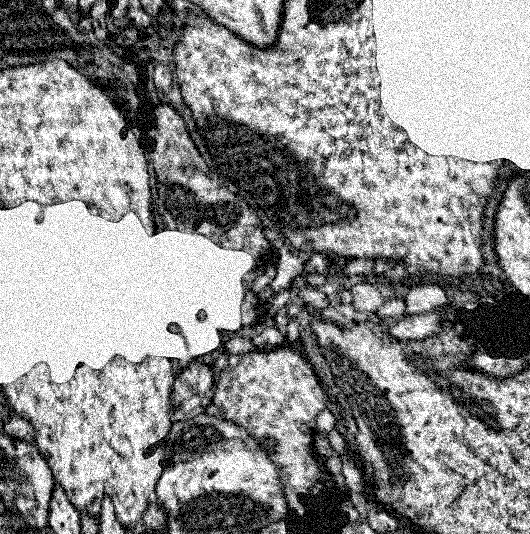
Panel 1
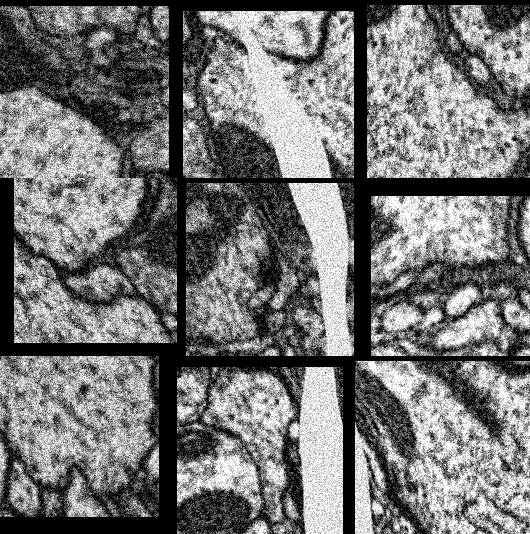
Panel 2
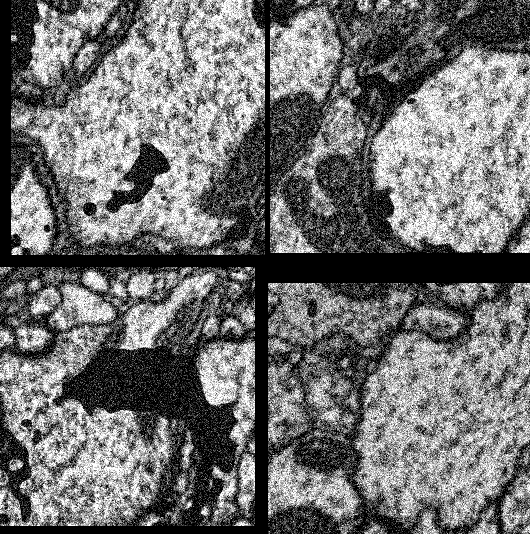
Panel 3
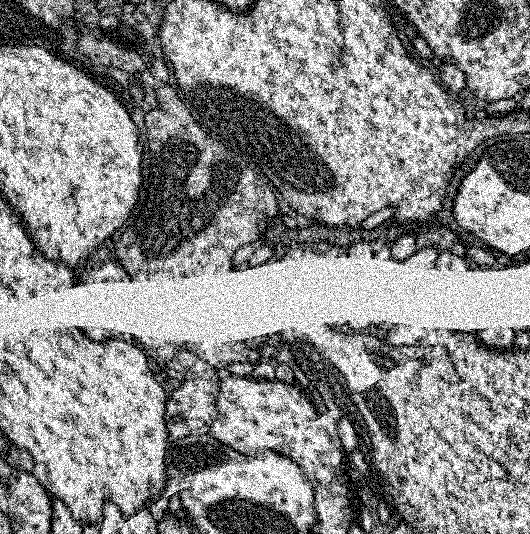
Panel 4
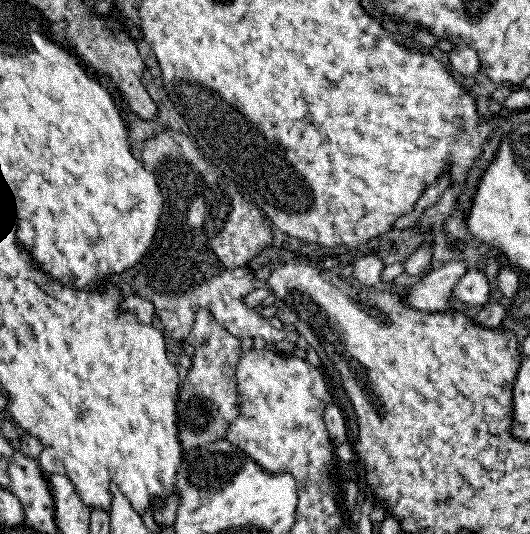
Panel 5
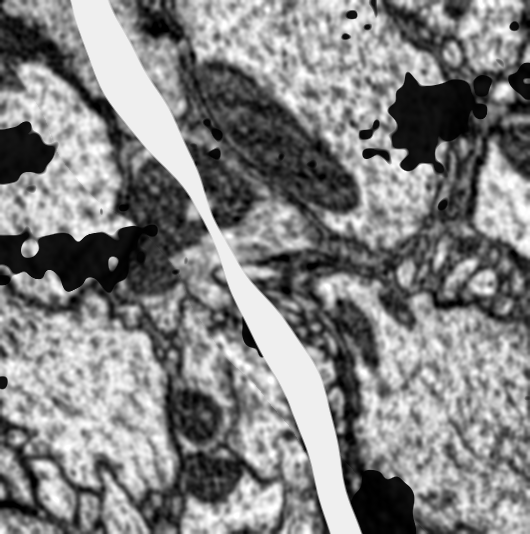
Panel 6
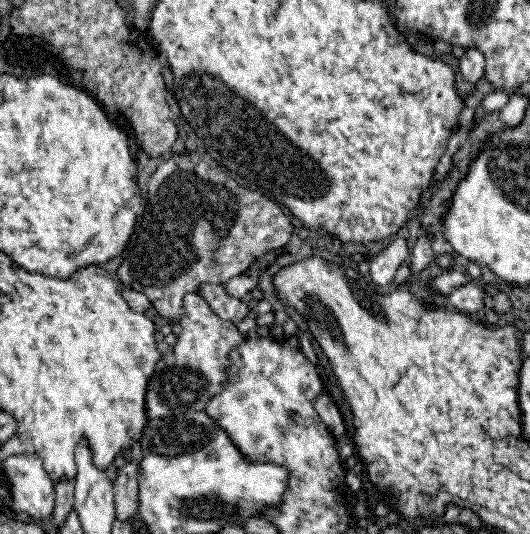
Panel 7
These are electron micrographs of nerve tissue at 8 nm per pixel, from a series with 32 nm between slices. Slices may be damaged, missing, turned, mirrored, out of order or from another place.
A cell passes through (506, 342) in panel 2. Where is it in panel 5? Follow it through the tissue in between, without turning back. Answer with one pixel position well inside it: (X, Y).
(432, 295)

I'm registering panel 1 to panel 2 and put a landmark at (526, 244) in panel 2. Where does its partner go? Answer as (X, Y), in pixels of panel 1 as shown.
(496, 252)

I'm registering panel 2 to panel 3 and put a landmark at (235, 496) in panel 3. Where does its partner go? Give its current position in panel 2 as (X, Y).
(262, 497)

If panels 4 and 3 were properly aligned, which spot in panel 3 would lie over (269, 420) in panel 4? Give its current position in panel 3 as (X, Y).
(236, 385)

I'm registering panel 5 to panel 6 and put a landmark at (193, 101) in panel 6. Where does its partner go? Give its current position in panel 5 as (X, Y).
(166, 111)

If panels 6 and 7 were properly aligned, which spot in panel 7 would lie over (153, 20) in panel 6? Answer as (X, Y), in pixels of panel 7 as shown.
(135, 38)

